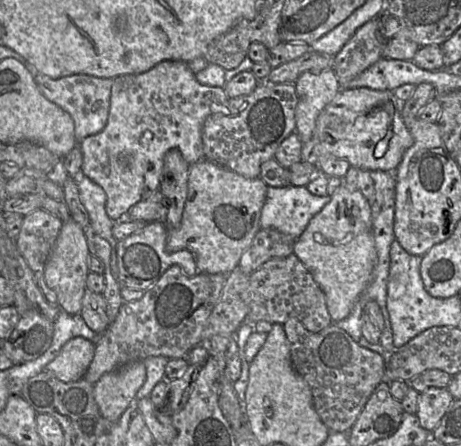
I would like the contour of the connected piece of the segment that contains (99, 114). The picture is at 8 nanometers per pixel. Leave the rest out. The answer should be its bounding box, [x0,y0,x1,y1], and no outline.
[34,73,112,143]

